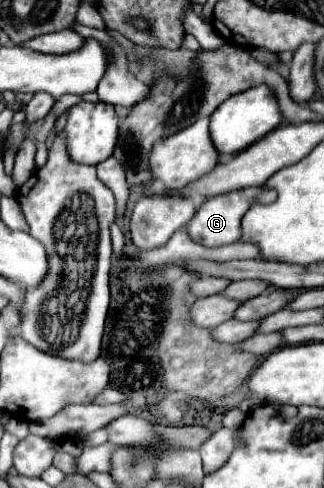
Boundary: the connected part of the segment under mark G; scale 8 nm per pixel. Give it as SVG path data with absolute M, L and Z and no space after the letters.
M257 186L257 188L243 188L243 190L229 192L229 194L213 196L213 198L209 198L201 204L201 208L195 212L195 216L185 226L185 230L189 232L189 236L193 240L197 240L197 244L203 244L203 246L233 244L241 236L241 218L255 200L259 200L263 204L269 204L269 202L275 200L275 192L273 190L263 190L261 186Z

